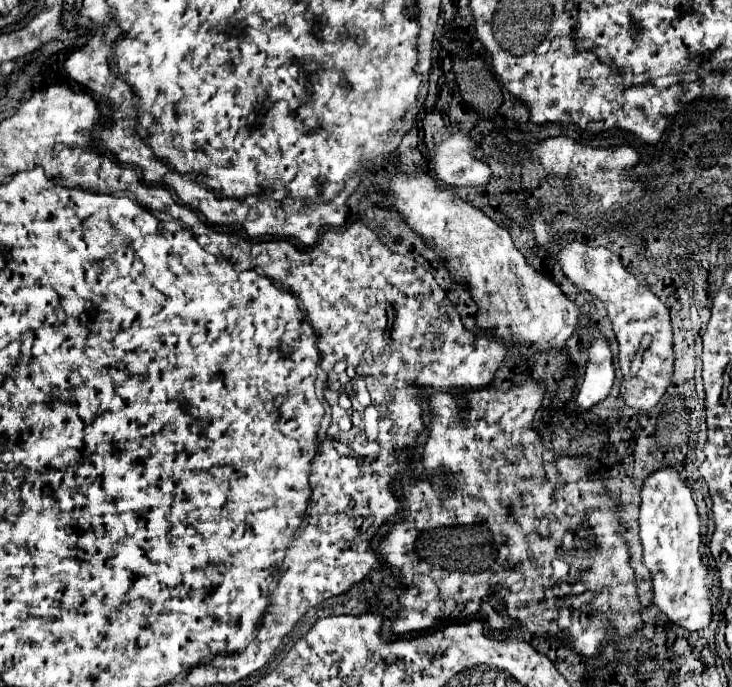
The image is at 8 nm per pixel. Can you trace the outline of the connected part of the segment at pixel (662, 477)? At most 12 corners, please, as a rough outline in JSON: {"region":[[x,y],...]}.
{"region":[[671,466],[641,491],[655,604],[685,630],[711,622],[699,514]]}

